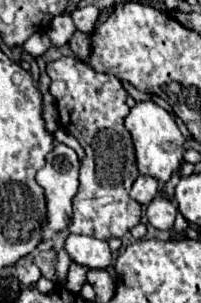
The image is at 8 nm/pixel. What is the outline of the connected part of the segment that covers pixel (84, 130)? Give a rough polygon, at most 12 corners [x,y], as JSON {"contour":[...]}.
{"contour":[[78,56],[50,62],[60,126],[84,148],[68,232],[140,222],[128,94]]}

